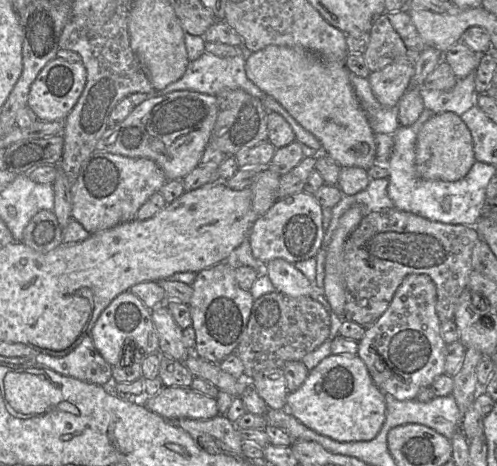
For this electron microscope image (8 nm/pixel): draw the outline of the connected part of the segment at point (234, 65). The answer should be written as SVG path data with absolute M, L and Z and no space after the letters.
M208 52L190 61L183 76L164 89L149 94L150 97L176 90L192 90L216 96L223 90L241 89L264 100L268 95L246 75L246 55L221 58Z

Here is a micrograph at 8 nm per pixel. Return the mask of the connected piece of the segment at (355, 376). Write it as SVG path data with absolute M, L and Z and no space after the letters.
M329 355L309 371L301 387L287 395L286 410L315 432L339 442L370 441L380 432L386 418L385 394L377 387L358 355Z

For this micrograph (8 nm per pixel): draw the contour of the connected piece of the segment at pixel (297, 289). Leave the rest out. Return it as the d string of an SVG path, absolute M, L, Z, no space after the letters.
M281 258L266 263L267 276L276 291L291 297L308 296L317 293L311 282L296 267Z

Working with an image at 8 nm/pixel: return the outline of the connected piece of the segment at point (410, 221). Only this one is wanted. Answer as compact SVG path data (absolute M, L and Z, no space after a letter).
M395 207L365 215L343 249L346 292L344 320L353 321L365 329L373 325L387 310L396 290L409 274L426 274L432 279L436 286L435 308L440 322L453 320L459 297L468 288L469 275L473 270L472 250L479 239L481 237L473 226L431 221Z

